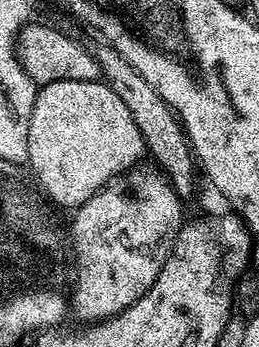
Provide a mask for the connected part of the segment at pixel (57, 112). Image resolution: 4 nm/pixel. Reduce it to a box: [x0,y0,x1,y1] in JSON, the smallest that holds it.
[25,80,146,208]

